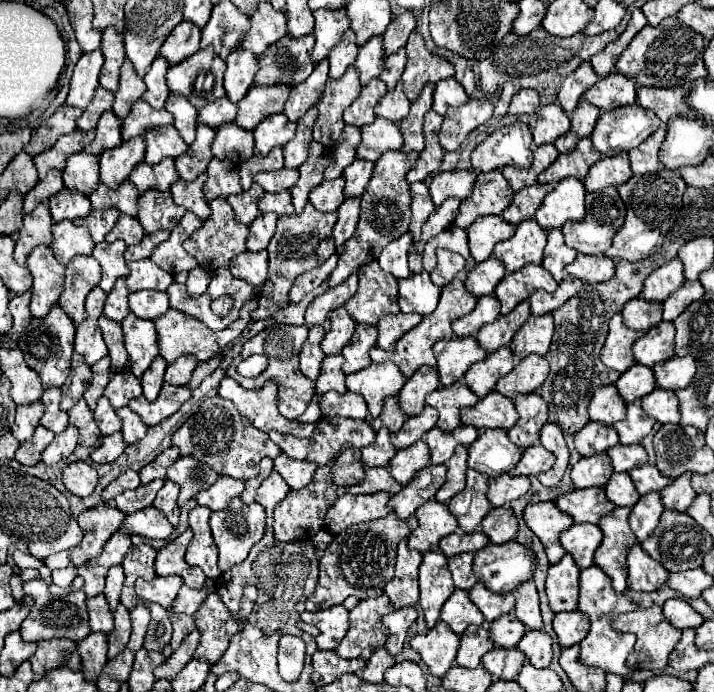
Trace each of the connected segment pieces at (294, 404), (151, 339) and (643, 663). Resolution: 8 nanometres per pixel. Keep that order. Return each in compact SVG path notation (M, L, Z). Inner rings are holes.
M282 324L282 326L276 326L276 328L270 328L270 330L264 330L260 332L258 336L254 336L252 340L248 340L242 348L242 354L238 356L238 360L234 360L230 364L230 368L226 370L226 374L230 378L234 378L238 384L242 384L244 388L262 388L264 386L264 380L276 380L278 382L278 412L284 414L284 418L298 418L310 398L314 396L314 382L308 380L300 368L298 368L298 354L302 350L302 344L306 342L306 336L308 336L308 328L306 326L288 326L288 324ZM252 354L264 354L268 356L268 368L266 372L262 372L256 380L250 380L250 378L242 378L238 372L236 372L236 366L240 360L252 356Z
M130 312L122 320L122 332L124 332L124 346L132 360L132 374L140 378L144 370L148 370L152 358L160 354L156 328L150 320L142 320Z
M660 606L638 608L634 612L622 613L616 617L616 628L624 630L624 632L634 632L638 636L634 650L626 658L626 666L630 670L652 670L652 672L664 672L666 670L668 656L680 640L680 630L676 630L674 626L668 624Z

